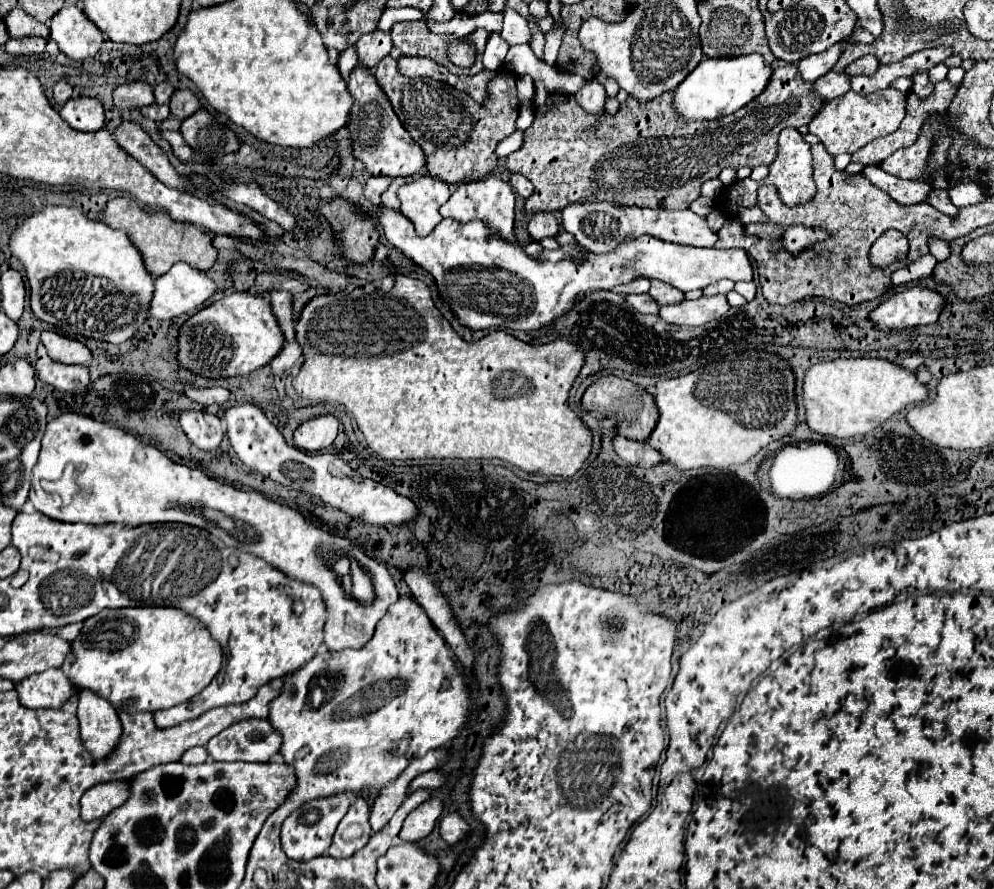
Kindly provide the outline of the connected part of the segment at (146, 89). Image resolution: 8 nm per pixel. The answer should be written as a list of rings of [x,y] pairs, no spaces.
[[[133,81],[133,83],[119,85],[113,91],[113,101],[115,101],[117,109],[139,109],[139,107],[155,103],[153,89],[143,81]]]

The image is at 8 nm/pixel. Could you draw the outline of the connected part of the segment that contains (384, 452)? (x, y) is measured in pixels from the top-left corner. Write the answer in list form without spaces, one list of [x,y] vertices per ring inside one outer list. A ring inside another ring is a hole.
[[[399,275],[393,289],[389,293],[383,293],[381,289],[353,289],[353,291],[341,291],[337,295],[321,295],[311,299],[301,319],[297,321],[297,341],[305,349],[305,363],[299,371],[299,375],[293,379],[293,387],[297,395],[311,401],[337,401],[345,407],[347,413],[351,413],[361,429],[361,433],[367,439],[367,445],[387,459],[427,459],[427,457],[439,457],[439,459],[503,459],[515,467],[519,467],[525,473],[543,473],[543,475],[555,475],[555,477],[573,477],[585,459],[591,453],[593,447],[593,433],[591,429],[577,417],[577,413],[571,413],[569,409],[569,391],[573,381],[577,379],[585,353],[563,339],[557,339],[547,345],[531,345],[523,343],[505,331],[493,331],[487,337],[479,339],[477,343],[463,341],[453,327],[443,319],[443,315],[435,309],[429,289],[423,281],[411,279],[405,275]]]

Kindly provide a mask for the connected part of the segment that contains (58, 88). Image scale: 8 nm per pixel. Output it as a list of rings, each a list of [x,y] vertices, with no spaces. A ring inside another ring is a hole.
[[[59,81],[59,83],[55,85],[55,89],[53,89],[53,95],[55,95],[55,101],[57,101],[59,105],[63,105],[63,103],[67,103],[67,101],[71,99],[73,87],[71,87],[69,83],[65,83],[65,81]]]

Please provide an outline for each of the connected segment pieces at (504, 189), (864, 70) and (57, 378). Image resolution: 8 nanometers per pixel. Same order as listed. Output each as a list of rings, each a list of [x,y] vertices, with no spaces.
[[[489,175],[481,181],[469,181],[469,183],[461,183],[449,197],[449,201],[445,205],[441,205],[441,215],[443,217],[451,217],[459,223],[467,223],[471,219],[483,219],[489,221],[491,227],[495,231],[499,231],[499,235],[503,235],[503,239],[517,243],[515,235],[513,235],[513,219],[515,219],[515,193],[511,189],[511,185],[507,181],[503,181],[497,175]]]
[[[863,55],[857,61],[853,61],[851,65],[847,65],[847,73],[851,75],[873,75],[879,67],[879,61],[873,55]]]
[[[39,345],[35,369],[41,381],[53,385],[59,391],[83,391],[89,385],[89,369],[85,365],[63,365],[47,355],[47,349]]]

